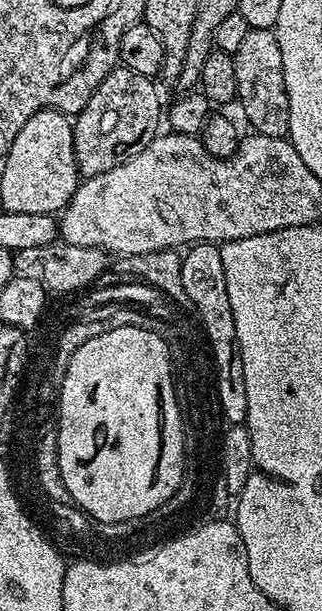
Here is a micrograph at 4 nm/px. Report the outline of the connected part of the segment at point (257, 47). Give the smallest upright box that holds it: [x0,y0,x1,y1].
[234,29,289,138]

